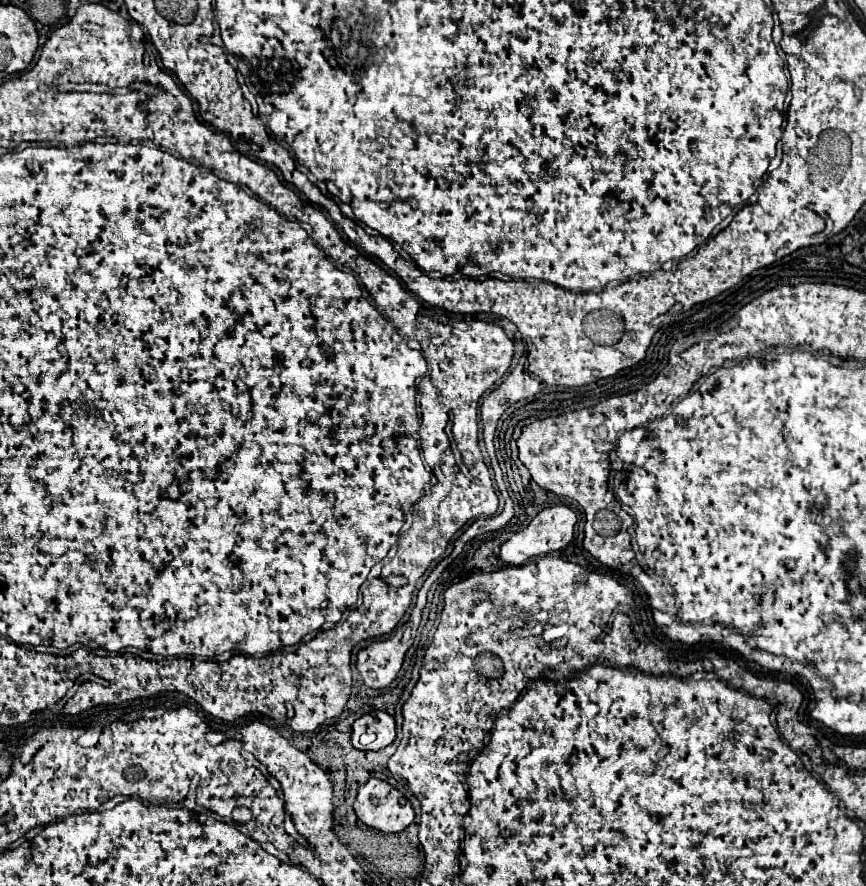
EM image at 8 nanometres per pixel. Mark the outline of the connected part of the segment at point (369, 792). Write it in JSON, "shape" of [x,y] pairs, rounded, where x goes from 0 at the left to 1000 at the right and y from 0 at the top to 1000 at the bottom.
{"shape":[[[427,879],[413,891],[409,915],[418,929],[441,940],[462,940],[478,927],[471,902],[439,879]]]}

